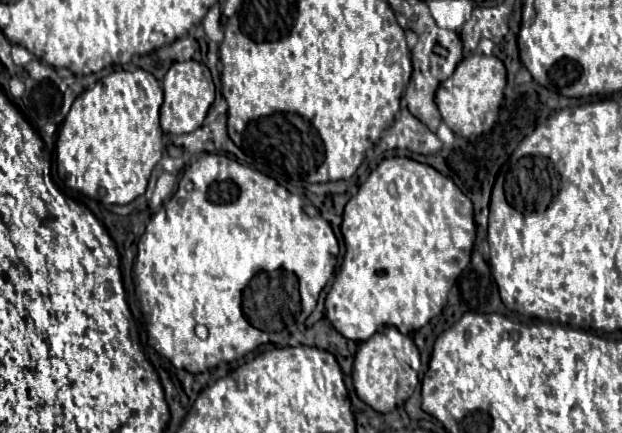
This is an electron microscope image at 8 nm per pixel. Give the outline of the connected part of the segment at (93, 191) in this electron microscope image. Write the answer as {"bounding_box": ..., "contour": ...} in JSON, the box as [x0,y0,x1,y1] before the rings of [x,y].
{"bounding_box":[56,71,163,205],"contour":[[[114,71],[102,77],[92,89],[84,91],[72,105],[66,121],[60,126],[56,140],[57,173],[65,185],[102,203],[126,205],[144,195],[148,179],[163,153],[163,132],[160,127],[162,87],[158,79],[144,71]]]}

